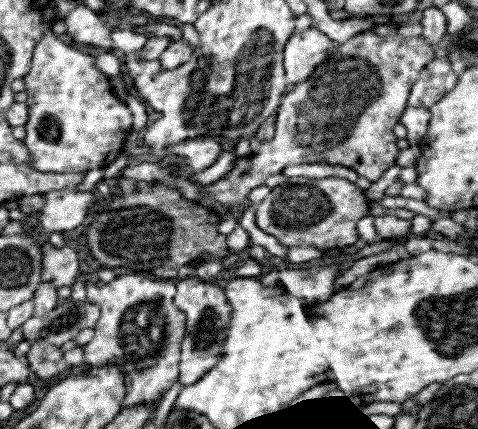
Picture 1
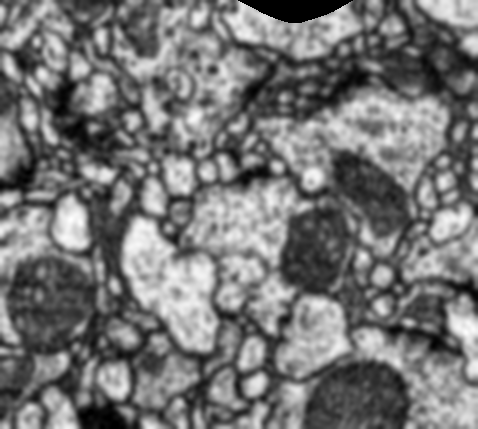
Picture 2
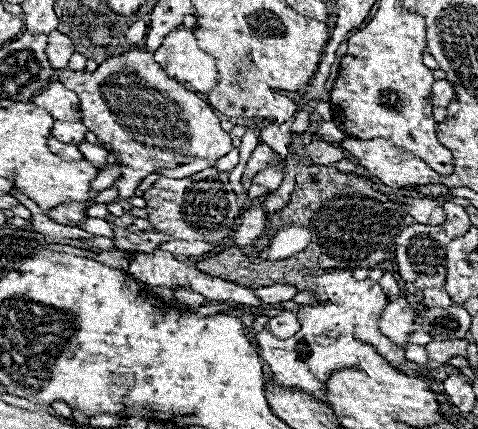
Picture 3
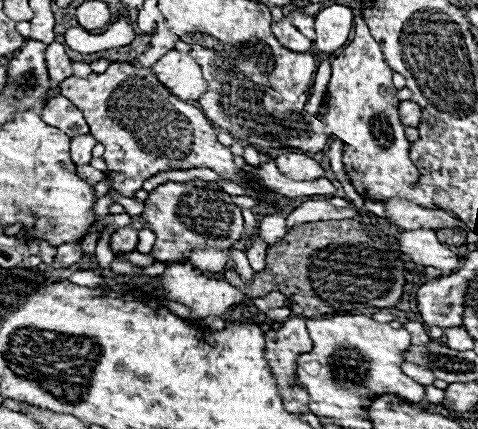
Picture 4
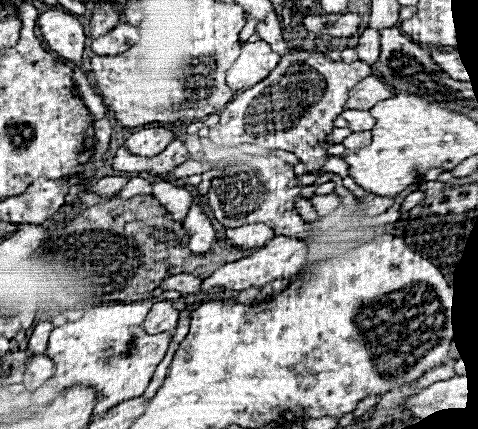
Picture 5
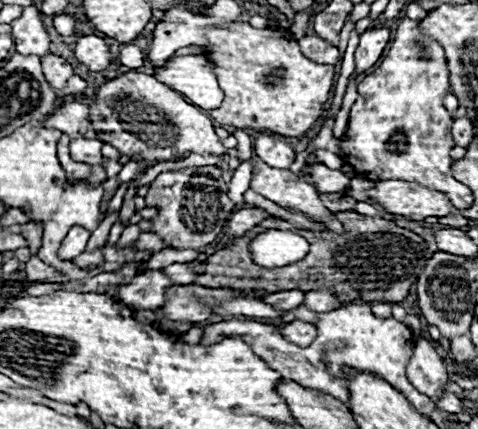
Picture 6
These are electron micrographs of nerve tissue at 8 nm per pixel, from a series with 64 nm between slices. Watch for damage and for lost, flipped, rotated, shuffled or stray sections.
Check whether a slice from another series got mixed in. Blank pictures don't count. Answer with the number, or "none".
2

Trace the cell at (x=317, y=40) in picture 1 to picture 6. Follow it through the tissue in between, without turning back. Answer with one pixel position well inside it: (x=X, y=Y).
(x=189, y=75)

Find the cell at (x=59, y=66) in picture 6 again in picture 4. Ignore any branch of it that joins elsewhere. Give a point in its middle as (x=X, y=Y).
(x=59, y=66)

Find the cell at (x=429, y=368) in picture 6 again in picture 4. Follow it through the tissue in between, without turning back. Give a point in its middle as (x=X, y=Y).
(x=422, y=376)

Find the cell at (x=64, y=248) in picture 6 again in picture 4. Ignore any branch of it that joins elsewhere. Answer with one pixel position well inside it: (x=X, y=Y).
(x=69, y=254)

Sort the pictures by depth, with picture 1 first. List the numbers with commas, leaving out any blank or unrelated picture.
1, 4, 5, 3, 6

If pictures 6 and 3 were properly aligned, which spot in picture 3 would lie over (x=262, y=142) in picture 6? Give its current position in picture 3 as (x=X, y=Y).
(x=266, y=127)

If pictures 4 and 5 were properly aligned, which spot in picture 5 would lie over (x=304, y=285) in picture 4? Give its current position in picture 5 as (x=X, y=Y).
(x=148, y=271)

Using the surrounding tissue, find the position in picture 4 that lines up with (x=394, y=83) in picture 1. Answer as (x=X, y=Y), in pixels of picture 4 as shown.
(x=96, y=109)

